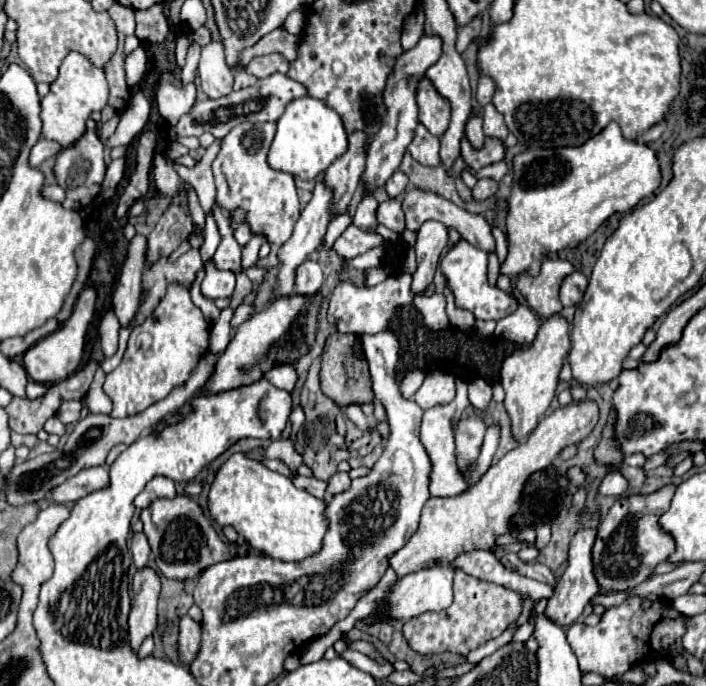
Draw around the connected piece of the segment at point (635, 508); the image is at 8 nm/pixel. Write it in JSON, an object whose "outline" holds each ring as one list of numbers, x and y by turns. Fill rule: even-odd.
{"outline":[[666,484,652,494,622,496,614,502,610,512,604,516,596,542,594,542,594,574,602,588,626,590,648,578,654,568,668,560,676,550,676,544,664,528,660,528,660,516,670,508,670,500,676,492,674,484]]}

